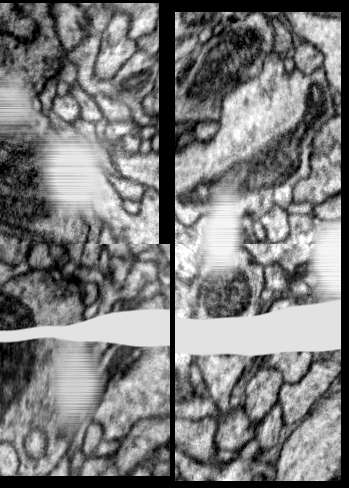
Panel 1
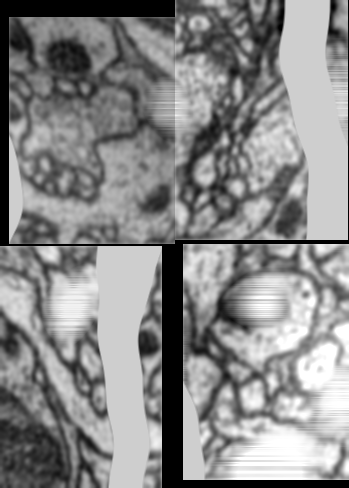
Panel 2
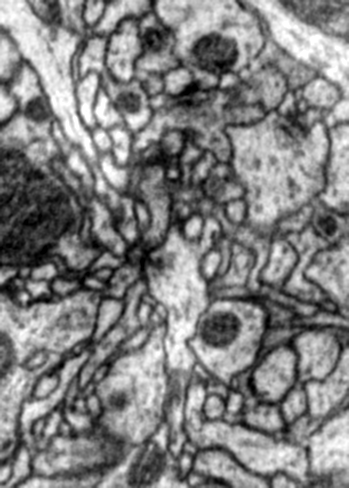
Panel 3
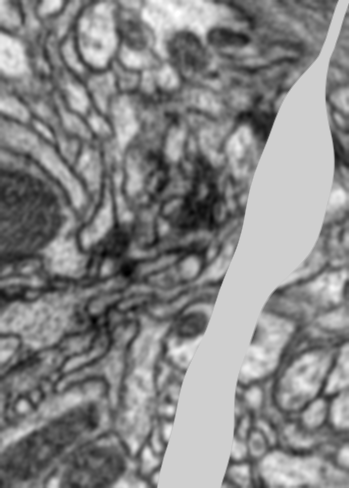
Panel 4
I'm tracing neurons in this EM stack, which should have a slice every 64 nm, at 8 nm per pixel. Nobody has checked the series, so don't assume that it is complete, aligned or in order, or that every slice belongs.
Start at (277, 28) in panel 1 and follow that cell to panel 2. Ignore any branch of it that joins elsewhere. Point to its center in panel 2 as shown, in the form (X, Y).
(146, 89)

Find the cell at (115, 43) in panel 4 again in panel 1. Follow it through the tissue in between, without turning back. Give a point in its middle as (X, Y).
(117, 51)

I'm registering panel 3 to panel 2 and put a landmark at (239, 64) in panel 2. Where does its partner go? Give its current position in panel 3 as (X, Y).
(100, 306)

